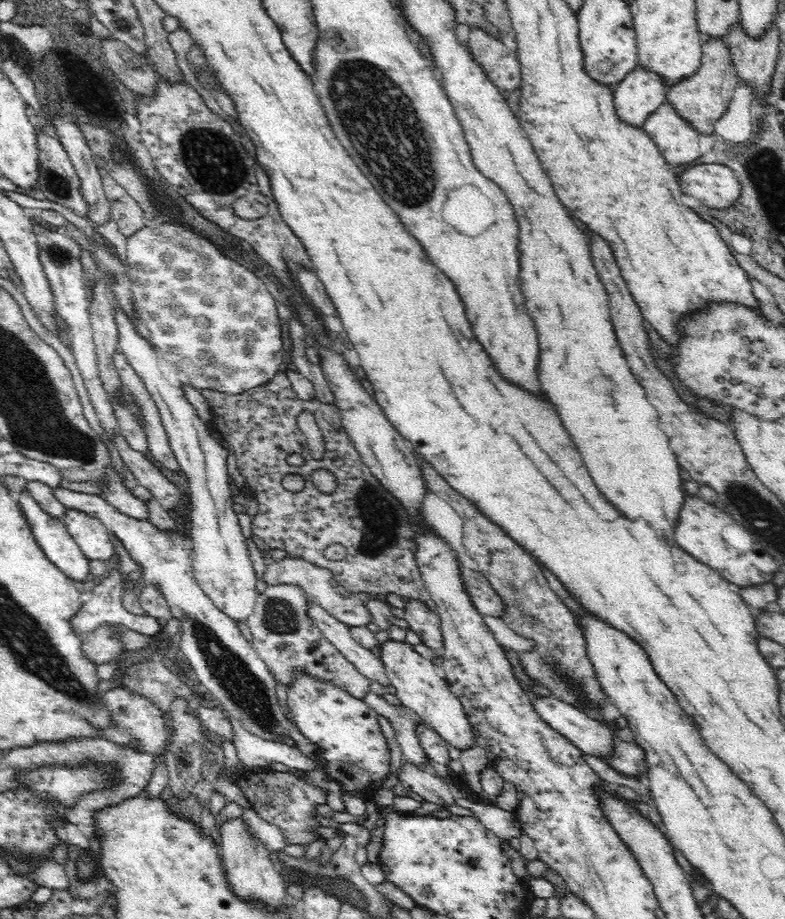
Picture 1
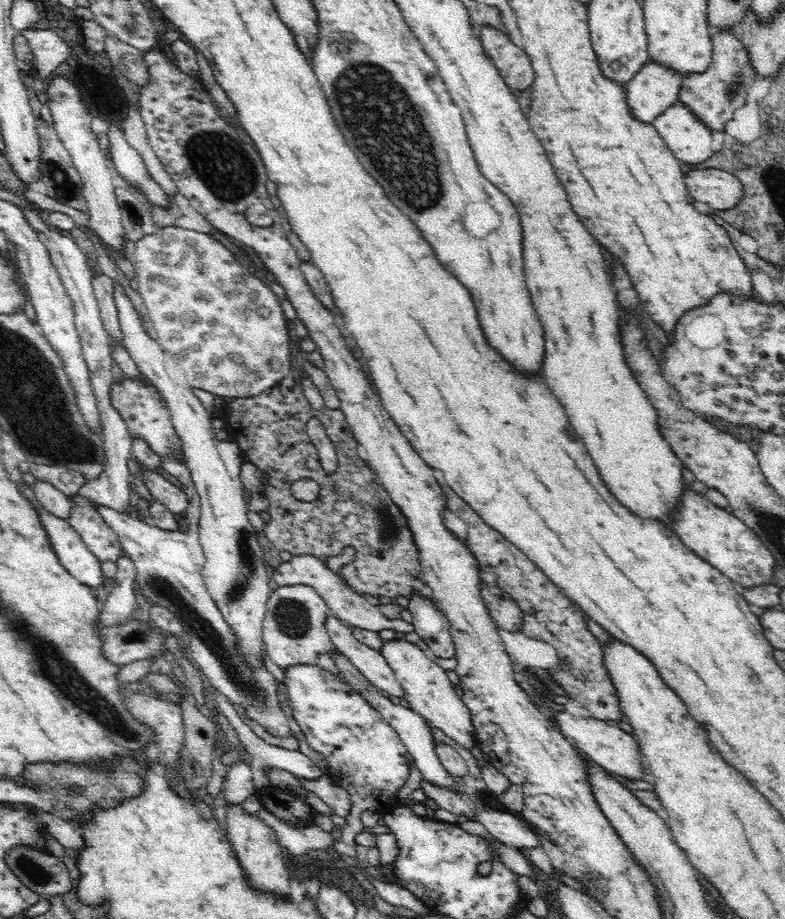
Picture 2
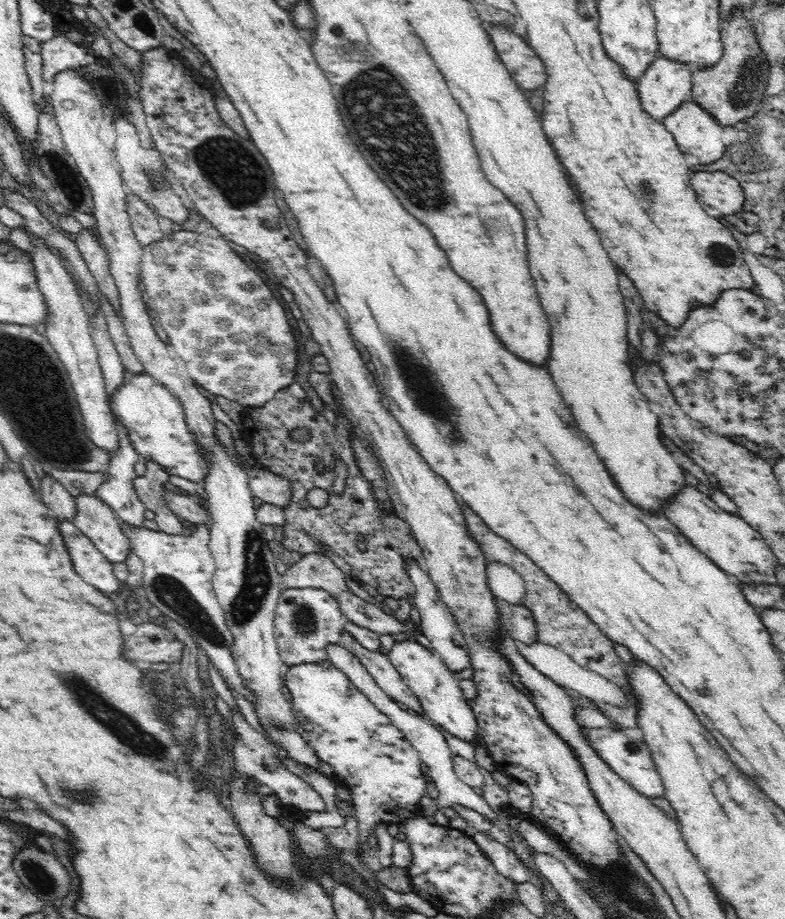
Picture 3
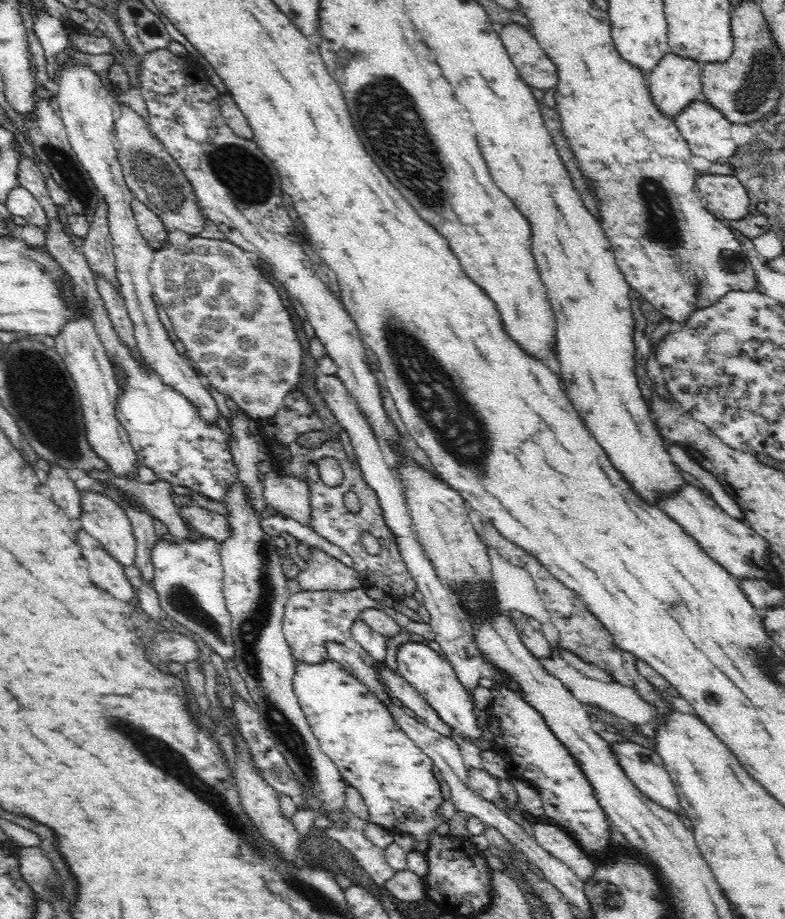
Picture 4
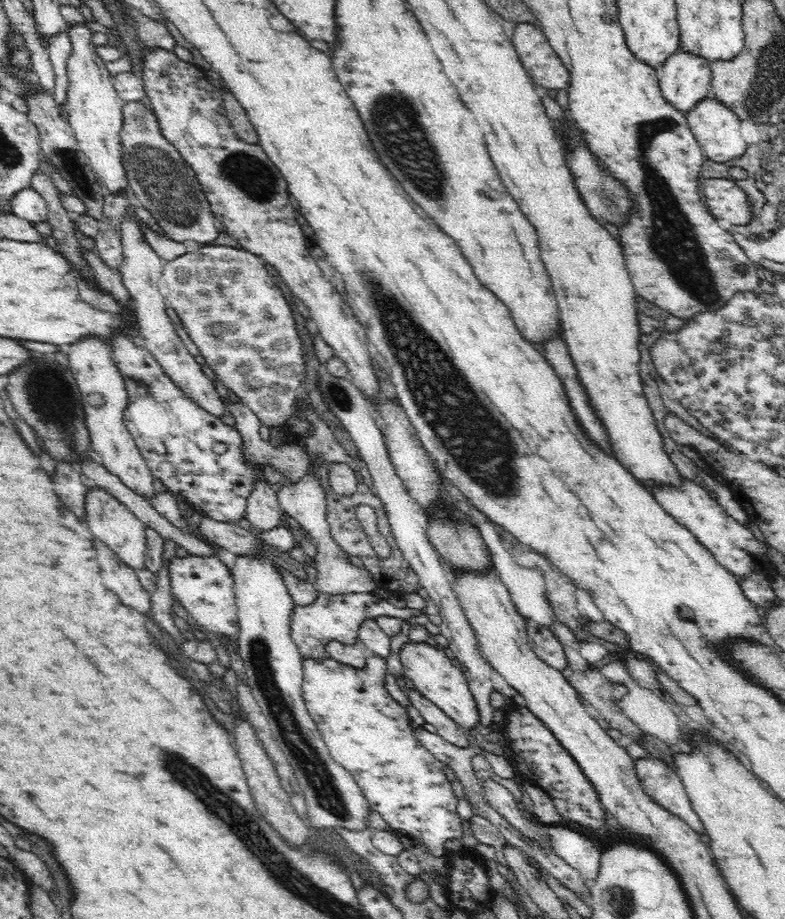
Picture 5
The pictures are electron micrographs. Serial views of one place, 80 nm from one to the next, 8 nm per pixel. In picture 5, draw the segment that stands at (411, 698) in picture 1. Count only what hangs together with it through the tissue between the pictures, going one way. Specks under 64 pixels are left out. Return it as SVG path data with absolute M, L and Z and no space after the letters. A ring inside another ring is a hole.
M406 643L400 650L400 662L403 664L405 676L412 681L419 693L438 706L450 720L468 730L480 727L478 705L463 669L442 648L429 643Z

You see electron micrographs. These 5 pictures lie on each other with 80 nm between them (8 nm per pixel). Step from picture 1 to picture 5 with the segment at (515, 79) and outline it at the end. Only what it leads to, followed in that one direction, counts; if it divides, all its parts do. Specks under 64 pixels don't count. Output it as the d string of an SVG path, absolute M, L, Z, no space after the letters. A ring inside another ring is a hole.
M518 23L512 40L523 67L538 87L555 92L568 88L570 71L553 46L535 25Z

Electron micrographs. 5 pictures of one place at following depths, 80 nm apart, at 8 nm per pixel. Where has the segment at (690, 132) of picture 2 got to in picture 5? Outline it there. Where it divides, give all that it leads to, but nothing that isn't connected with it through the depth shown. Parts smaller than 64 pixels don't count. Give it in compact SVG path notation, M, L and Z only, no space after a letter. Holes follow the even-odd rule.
M713 95L699 102L692 110L689 110L688 121L696 140L701 144L707 158L716 162L728 162L732 158L738 158L748 148L748 143L742 137L740 127L742 119L738 119L733 110L722 105Z

